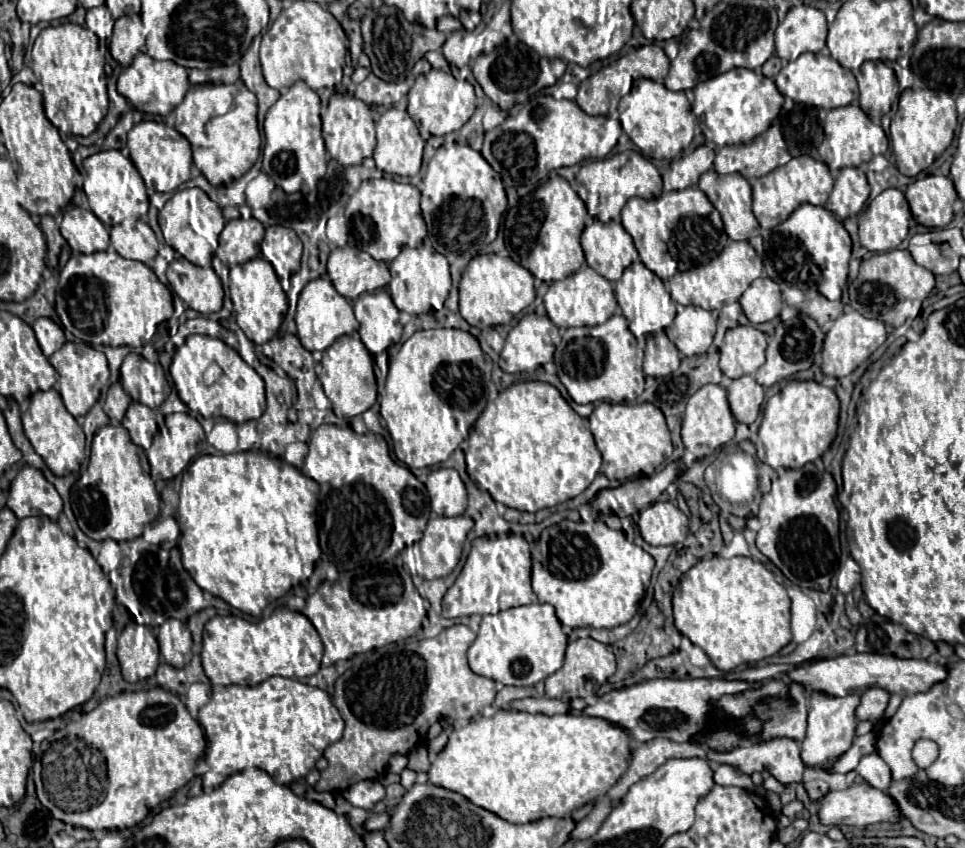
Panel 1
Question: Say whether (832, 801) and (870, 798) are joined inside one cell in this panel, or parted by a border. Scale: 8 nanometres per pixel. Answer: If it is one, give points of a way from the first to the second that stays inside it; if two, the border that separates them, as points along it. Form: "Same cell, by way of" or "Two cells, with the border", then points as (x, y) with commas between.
Same cell, by way of (851, 793)

